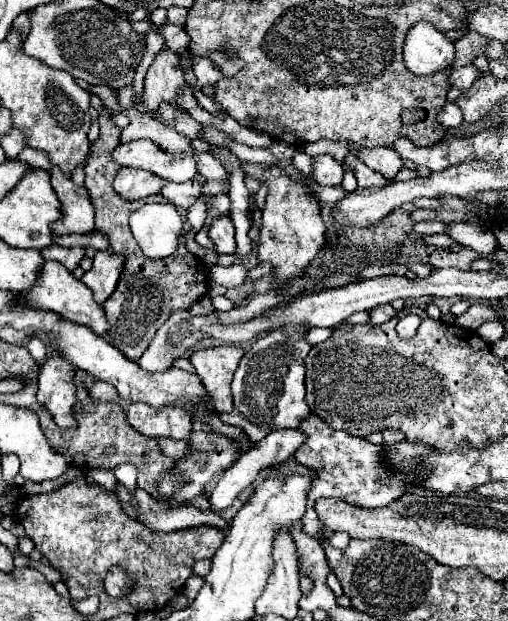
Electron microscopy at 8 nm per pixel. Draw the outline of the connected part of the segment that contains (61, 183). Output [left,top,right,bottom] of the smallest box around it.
[50,166,96,234]

